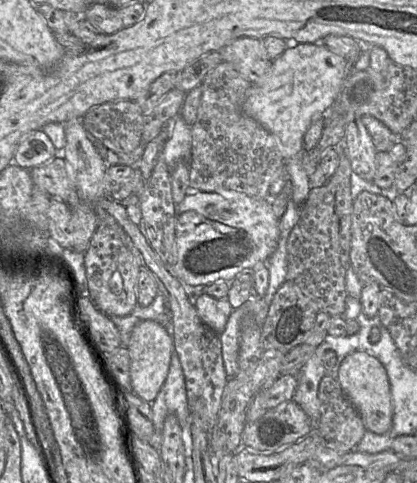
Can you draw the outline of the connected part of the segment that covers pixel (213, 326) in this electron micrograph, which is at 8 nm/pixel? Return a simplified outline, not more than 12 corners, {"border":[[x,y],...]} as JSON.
{"border":[[202,292],[193,305],[201,321],[221,334],[233,309]]}

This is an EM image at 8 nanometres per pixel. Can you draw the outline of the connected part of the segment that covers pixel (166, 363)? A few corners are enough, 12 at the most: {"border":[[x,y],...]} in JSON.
{"border":[[138,322],[127,349],[133,392],[151,403],[170,366],[173,339]]}

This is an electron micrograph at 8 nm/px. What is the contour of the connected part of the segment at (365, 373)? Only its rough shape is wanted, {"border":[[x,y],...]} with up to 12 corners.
{"border":[[366,352],[342,361],[338,381],[366,430],[392,428],[383,364]]}

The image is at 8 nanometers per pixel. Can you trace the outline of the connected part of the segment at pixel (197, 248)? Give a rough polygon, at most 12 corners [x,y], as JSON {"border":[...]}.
{"border":[[199,191],[176,204],[174,264],[186,287],[266,262],[270,199]]}

